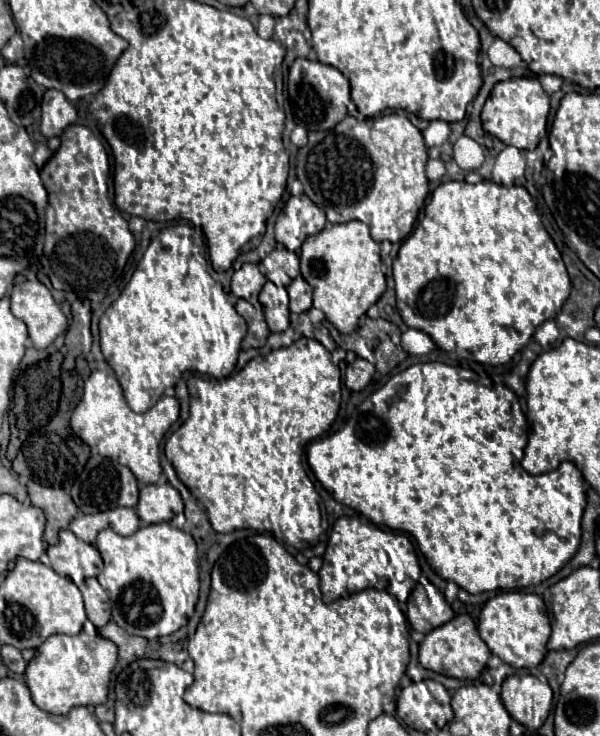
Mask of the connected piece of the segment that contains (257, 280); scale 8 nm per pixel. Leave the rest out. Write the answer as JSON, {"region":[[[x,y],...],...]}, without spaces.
{"region":[[[242,264],[242,268],[236,270],[232,276],[232,294],[252,302],[254,306],[260,306],[258,294],[264,284],[266,284],[266,278],[262,276],[256,264]]]}

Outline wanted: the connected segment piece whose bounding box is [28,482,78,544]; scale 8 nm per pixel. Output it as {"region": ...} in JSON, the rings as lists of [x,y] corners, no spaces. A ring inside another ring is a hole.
{"region":[[[28,482],[28,494],[34,506],[42,508],[46,514],[46,532],[44,538],[48,544],[58,542],[58,530],[68,528],[70,520],[76,516],[78,508],[72,502],[72,498],[62,490],[62,488],[52,488],[40,486],[38,482]]]}

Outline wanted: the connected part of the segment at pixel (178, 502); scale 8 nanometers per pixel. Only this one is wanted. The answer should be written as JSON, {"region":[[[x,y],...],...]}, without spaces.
{"region":[[[148,484],[140,488],[140,502],[136,506],[136,514],[144,524],[170,522],[176,514],[183,511],[184,503],[180,492],[170,484]]]}

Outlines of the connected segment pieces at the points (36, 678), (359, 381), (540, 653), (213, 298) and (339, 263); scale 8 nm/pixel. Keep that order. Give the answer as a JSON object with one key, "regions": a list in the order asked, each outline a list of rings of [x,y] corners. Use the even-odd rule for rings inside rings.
{"regions":[[[[54,634],[40,648],[36,648],[36,656],[28,662],[26,684],[36,706],[50,714],[68,714],[76,706],[96,706],[106,702],[110,674],[116,666],[116,660],[118,646],[100,634]]],[[[356,358],[352,364],[348,364],[346,368],[346,378],[344,378],[344,384],[350,388],[350,390],[362,390],[368,386],[368,382],[372,380],[372,374],[374,374],[374,366],[364,360],[364,358]]],[[[502,592],[494,596],[486,602],[480,614],[478,630],[490,652],[500,656],[506,664],[514,668],[534,668],[544,660],[548,652],[546,642],[550,638],[550,618],[544,600],[538,594]]],[[[177,223],[162,230],[150,242],[122,294],[100,318],[102,354],[110,368],[116,372],[128,406],[136,412],[146,412],[152,408],[166,388],[176,386],[186,370],[214,378],[226,378],[236,366],[240,344],[246,336],[246,322],[228,302],[222,286],[208,274],[206,247],[201,236],[188,223]]],[[[352,220],[344,224],[330,224],[326,226],[320,234],[314,234],[312,238],[306,238],[302,250],[300,250],[300,272],[302,278],[312,286],[314,290],[314,306],[326,314],[326,320],[334,324],[334,328],[342,334],[352,334],[358,328],[358,320],[366,310],[376,304],[376,300],[384,294],[386,290],[386,278],[382,272],[382,262],[380,254],[380,244],[370,238],[370,230],[364,222]]]]}

